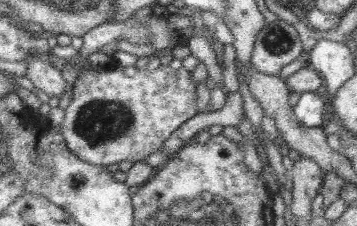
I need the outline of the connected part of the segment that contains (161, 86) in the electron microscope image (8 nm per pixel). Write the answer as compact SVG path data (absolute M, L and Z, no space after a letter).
M115 64L115 68L110 69L106 67L105 70L99 71L91 68L90 65L87 65L87 67L85 67L85 72L83 72L81 76L77 76L75 84L73 84L73 89L71 91L71 93L73 93L73 101L69 104L69 107L64 110L64 120L60 129L61 134L64 136L67 148L69 148L77 158L85 160L85 162L88 162L89 164L97 164L106 167L109 166L109 164L120 163L123 161L135 163L145 160L145 158L152 152L156 152L159 147L163 146L163 143L169 138L169 135L173 134L181 124L197 114L196 88L193 84L191 75L192 73L184 67L175 70L169 65L161 65L152 71L138 69L136 65L122 67L119 64Z

